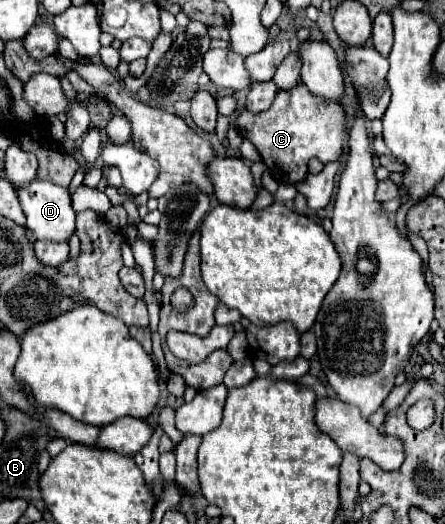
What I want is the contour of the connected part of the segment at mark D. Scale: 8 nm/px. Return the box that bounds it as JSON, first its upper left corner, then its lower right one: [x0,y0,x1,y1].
[18,180,76,242]

